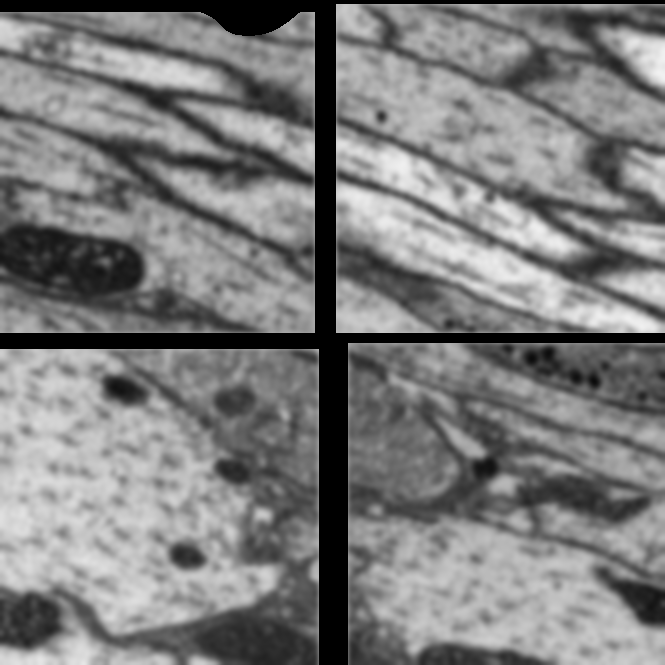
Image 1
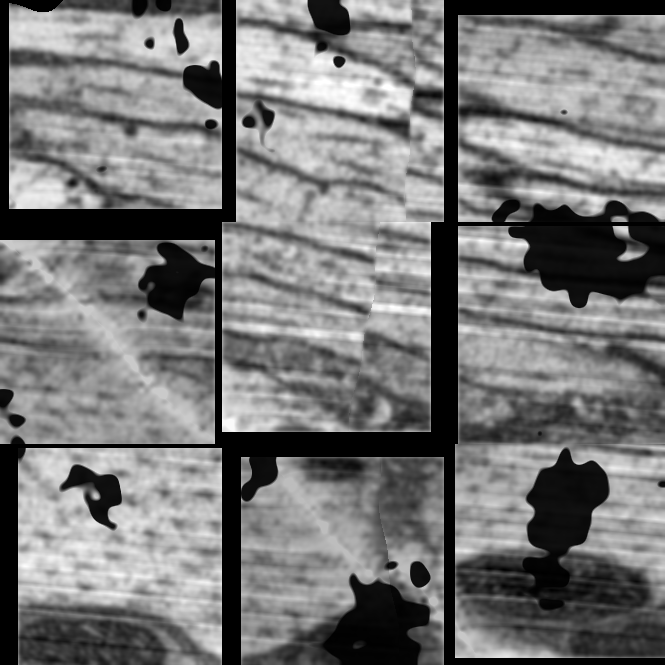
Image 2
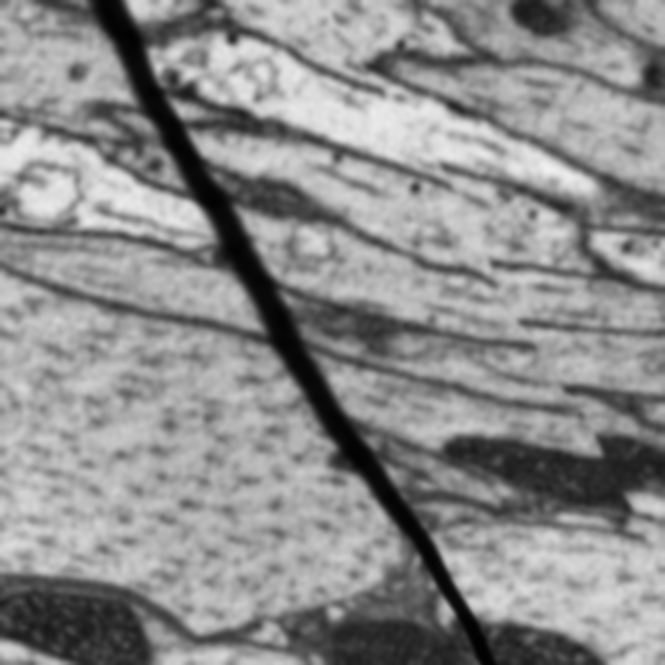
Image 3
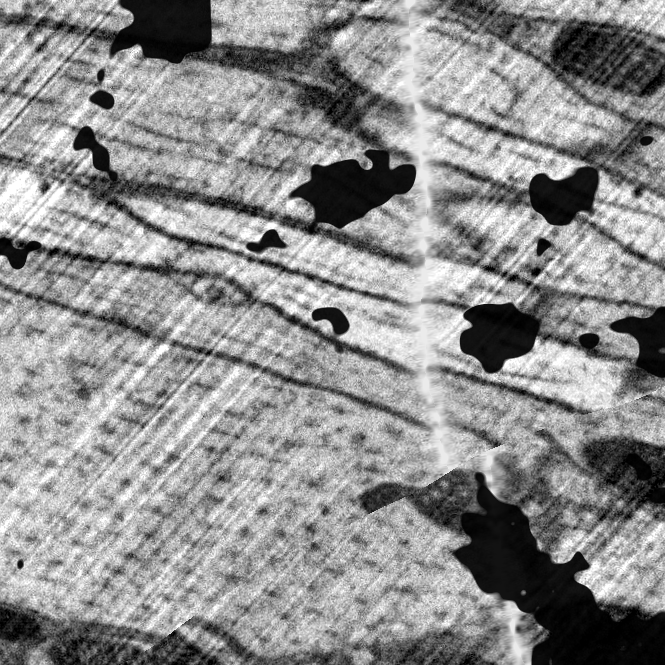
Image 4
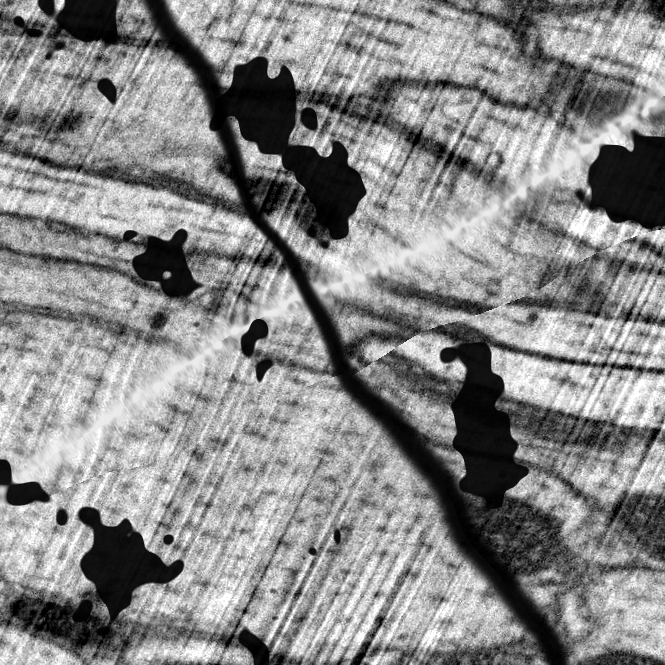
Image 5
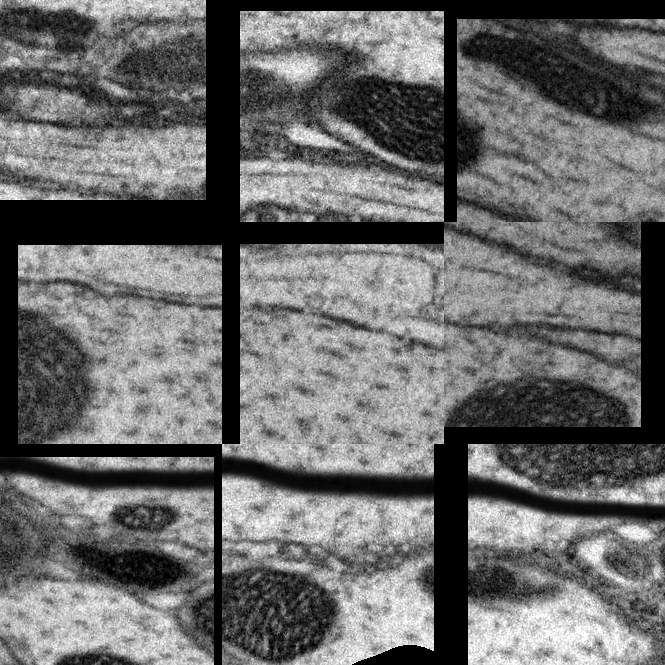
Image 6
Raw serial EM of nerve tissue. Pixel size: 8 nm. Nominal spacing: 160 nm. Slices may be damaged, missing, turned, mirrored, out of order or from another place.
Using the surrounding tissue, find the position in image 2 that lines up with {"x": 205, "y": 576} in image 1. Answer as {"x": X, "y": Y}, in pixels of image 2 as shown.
{"x": 255, "y": 582}

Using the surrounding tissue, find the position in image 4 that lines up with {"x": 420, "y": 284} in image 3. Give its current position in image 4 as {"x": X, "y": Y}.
{"x": 468, "y": 282}

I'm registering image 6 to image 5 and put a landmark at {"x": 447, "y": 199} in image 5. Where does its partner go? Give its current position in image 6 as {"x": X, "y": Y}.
{"x": 515, "y": 89}

